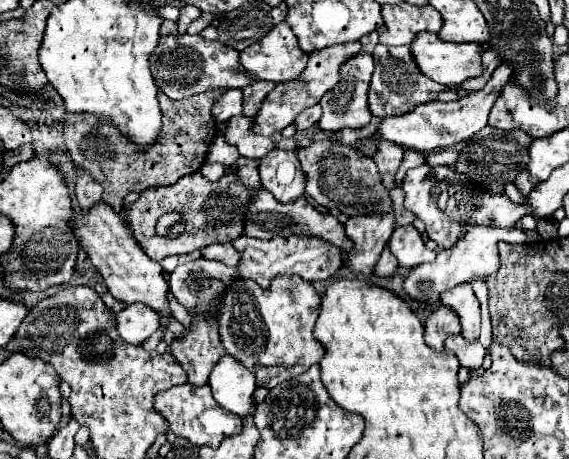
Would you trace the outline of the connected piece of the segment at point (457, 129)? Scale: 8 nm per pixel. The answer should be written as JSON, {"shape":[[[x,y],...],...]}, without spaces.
{"shape":[[[493,75],[493,79],[485,85],[485,89],[477,93],[469,93],[461,97],[459,101],[443,103],[443,101],[431,101],[415,107],[415,111],[399,115],[399,117],[385,117],[377,129],[377,135],[381,135],[387,141],[393,141],[397,145],[403,145],[405,149],[415,149],[423,153],[431,153],[435,149],[453,147],[463,139],[469,139],[473,133],[483,129],[487,125],[487,115],[491,111],[491,105],[499,91],[503,89],[505,77]]]}

